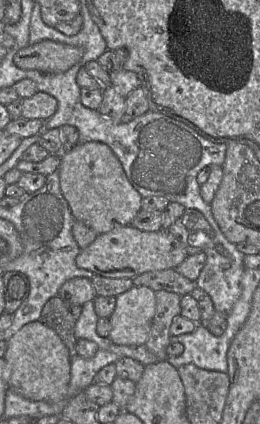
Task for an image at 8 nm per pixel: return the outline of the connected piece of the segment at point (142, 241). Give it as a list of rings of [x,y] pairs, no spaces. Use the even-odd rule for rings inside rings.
[[[130,225],[98,235],[89,246],[81,250],[75,263],[77,267],[105,278],[133,279],[145,272],[175,269],[188,256],[182,243],[168,231],[141,231]]]

